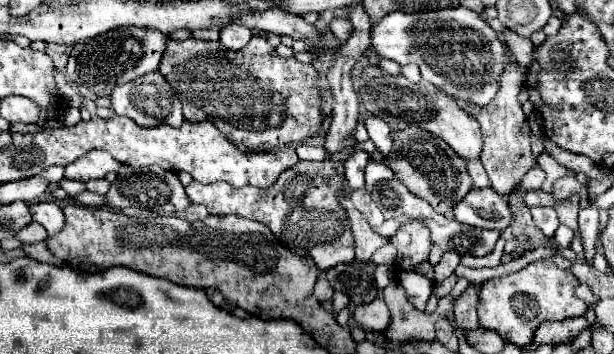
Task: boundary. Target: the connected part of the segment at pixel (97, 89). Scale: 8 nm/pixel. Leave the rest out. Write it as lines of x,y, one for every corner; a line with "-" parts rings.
116,28
104,32
86,42
78,42
72,48
66,66
66,78
74,82
80,94
88,100
110,96
114,86
126,84
148,72
156,72
166,40
168,34
162,34
158,30
146,30
146,28

